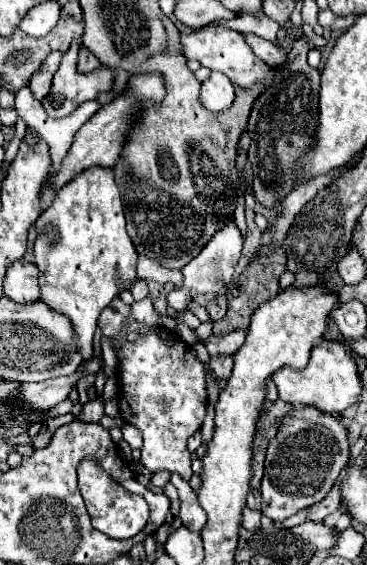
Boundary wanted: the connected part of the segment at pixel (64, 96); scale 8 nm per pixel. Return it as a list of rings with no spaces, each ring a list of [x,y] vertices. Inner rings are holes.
[[[77,37],[77,39],[71,43],[69,51],[65,53],[59,71],[57,71],[55,77],[53,77],[51,91],[49,91],[47,97],[41,101],[43,107],[45,107],[45,111],[47,111],[47,115],[53,117],[53,119],[67,117],[67,115],[73,113],[81,103],[85,103],[85,101],[89,101],[89,99],[95,99],[99,93],[109,91],[111,85],[113,85],[113,71],[107,69],[107,67],[103,67],[103,65],[101,65],[99,69],[95,69],[93,73],[87,73],[87,75],[83,75],[83,73],[77,71],[77,55],[79,55],[79,49],[81,49],[81,39]]]

